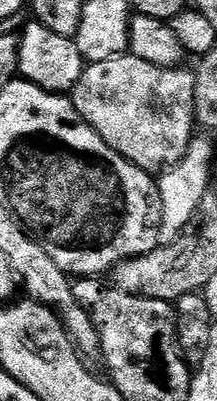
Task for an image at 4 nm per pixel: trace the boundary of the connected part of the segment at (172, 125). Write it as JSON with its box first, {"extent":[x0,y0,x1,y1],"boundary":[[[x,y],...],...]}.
{"extent":[69,55,197,175],"boundary":[[[130,55],[105,59],[84,68],[69,96],[81,119],[113,151],[152,175],[171,169],[187,154],[197,129],[195,75],[187,67],[166,69]]]}

